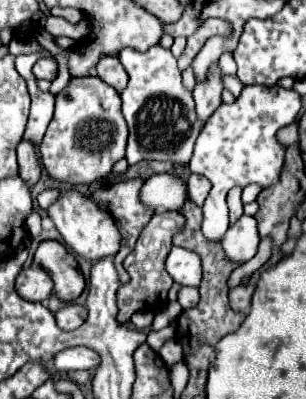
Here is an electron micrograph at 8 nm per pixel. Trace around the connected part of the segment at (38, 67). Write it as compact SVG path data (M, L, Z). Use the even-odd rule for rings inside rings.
M40 59L40 61L32 67L32 73L34 73L38 79L54 81L56 75L58 75L58 63L56 63L54 59Z

